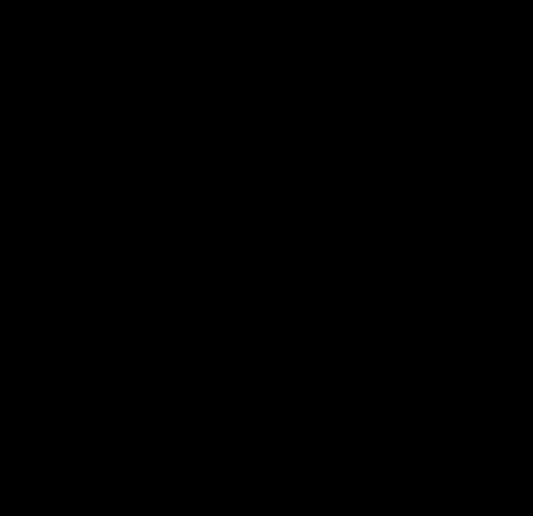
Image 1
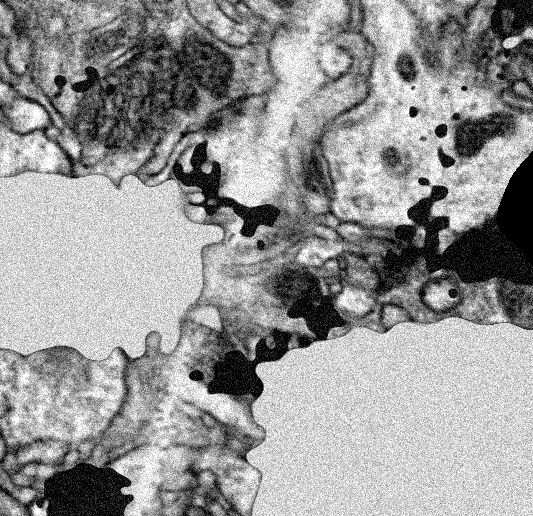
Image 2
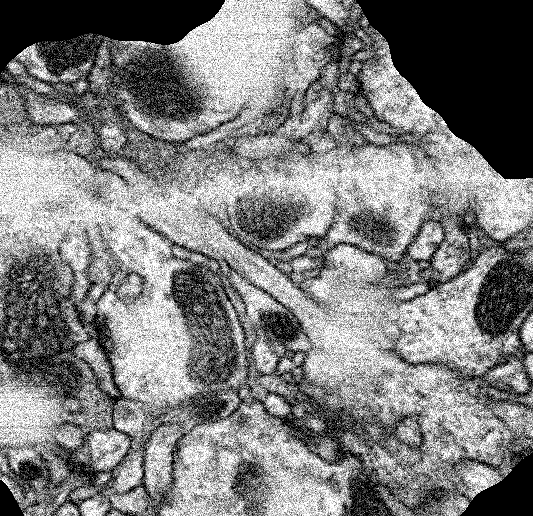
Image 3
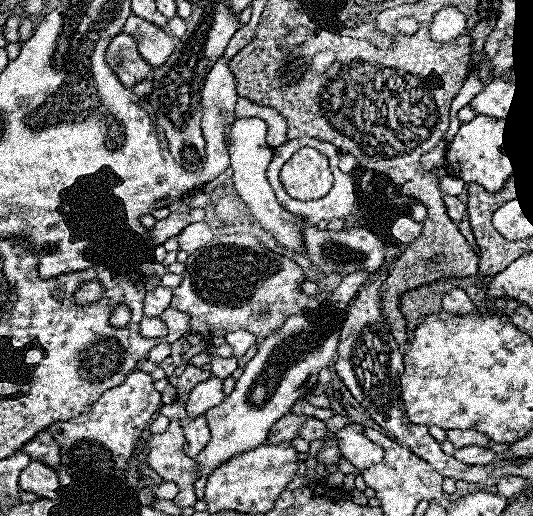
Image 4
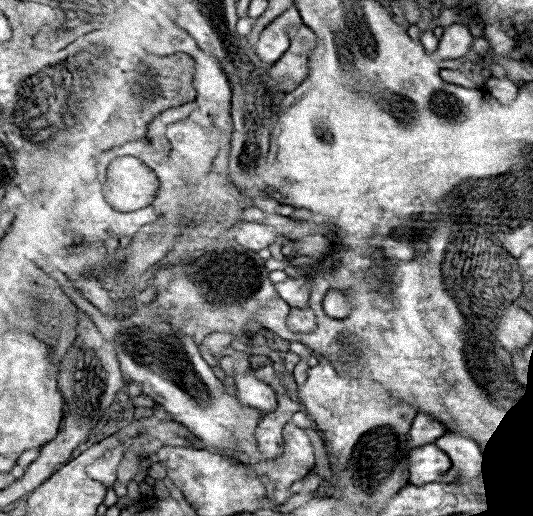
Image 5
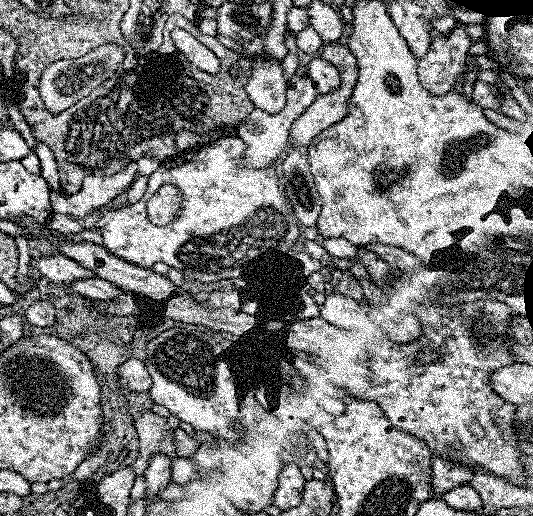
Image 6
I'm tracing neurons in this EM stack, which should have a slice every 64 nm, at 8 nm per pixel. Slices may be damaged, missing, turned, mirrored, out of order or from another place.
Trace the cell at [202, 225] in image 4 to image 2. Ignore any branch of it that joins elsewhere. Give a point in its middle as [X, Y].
[316, 250]

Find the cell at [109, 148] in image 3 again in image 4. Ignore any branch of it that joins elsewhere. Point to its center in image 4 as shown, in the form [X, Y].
[458, 302]

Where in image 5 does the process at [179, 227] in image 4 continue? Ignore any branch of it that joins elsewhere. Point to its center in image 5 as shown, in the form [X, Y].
[290, 227]

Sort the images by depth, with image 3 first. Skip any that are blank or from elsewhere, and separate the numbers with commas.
3, 6, 2, 5, 4

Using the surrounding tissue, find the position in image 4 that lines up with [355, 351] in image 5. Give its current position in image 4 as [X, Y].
[102, 361]

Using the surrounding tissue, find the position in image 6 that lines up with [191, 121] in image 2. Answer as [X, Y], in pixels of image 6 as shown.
[169, 151]

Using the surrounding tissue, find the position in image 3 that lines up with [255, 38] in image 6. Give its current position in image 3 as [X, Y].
[57, 470]

